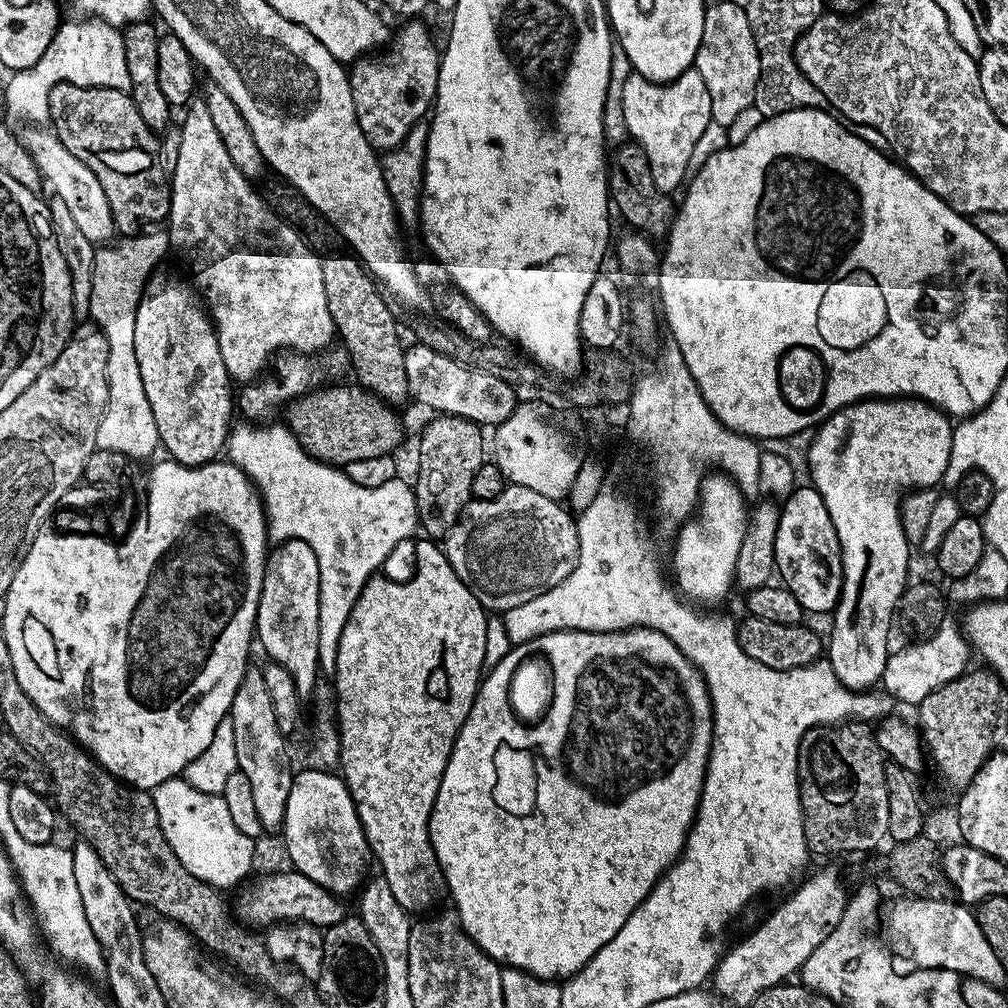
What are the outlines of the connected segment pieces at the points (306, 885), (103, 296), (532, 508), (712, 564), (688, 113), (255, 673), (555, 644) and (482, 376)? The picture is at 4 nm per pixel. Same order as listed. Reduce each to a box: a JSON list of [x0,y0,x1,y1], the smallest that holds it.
[[234,870,346,930],[88,230,170,462],[442,483,578,614],[672,474,750,604],[620,66,712,193],[229,666,294,832],[428,628,712,982],[404,343,518,426]]

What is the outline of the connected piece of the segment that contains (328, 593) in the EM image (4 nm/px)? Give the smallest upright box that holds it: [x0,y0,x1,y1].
[226,422,417,674]

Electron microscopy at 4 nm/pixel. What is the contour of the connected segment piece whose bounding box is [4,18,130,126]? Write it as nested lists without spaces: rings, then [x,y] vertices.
[[[75,18],[67,24],[61,23],[53,35],[53,41],[46,47],[46,52],[29,69],[13,71],[8,77],[8,85],[4,88],[4,98],[8,108],[20,120],[28,120],[29,125],[44,126],[49,123],[48,96],[56,83],[74,83],[80,87],[106,87],[128,92],[130,89],[130,74],[126,71],[126,50],[121,29],[115,28],[104,20],[95,18]]]

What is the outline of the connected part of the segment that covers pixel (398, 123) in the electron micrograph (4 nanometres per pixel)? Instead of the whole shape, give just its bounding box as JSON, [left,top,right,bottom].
[348,22,441,150]

